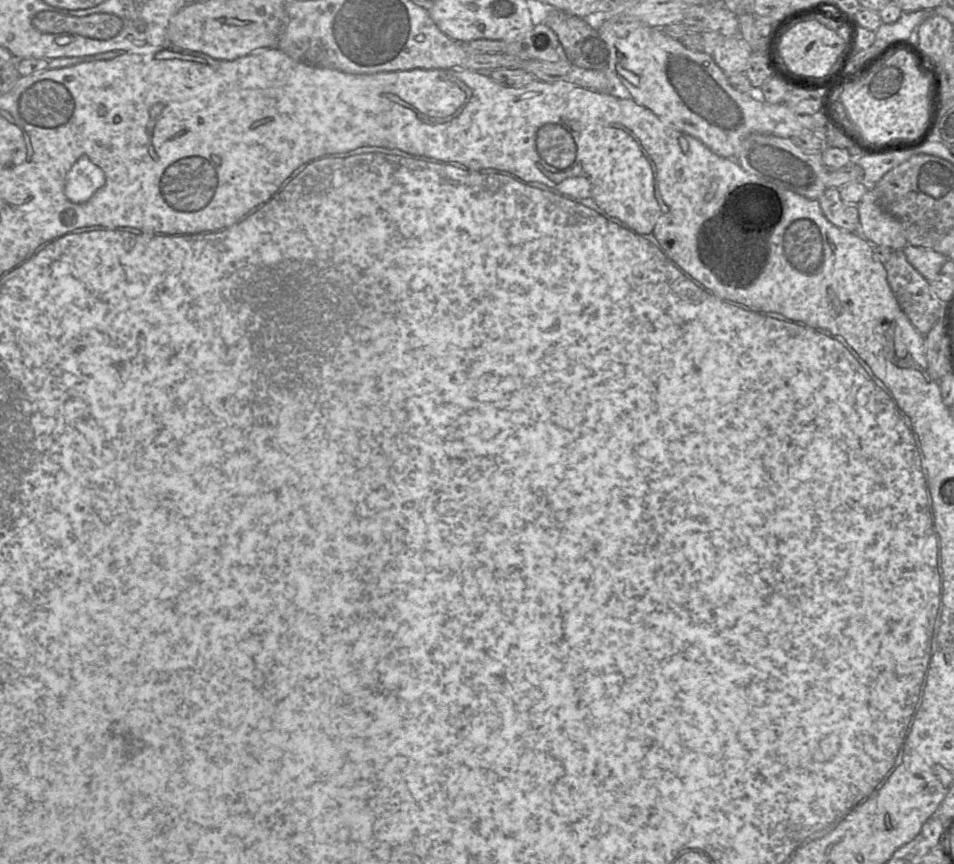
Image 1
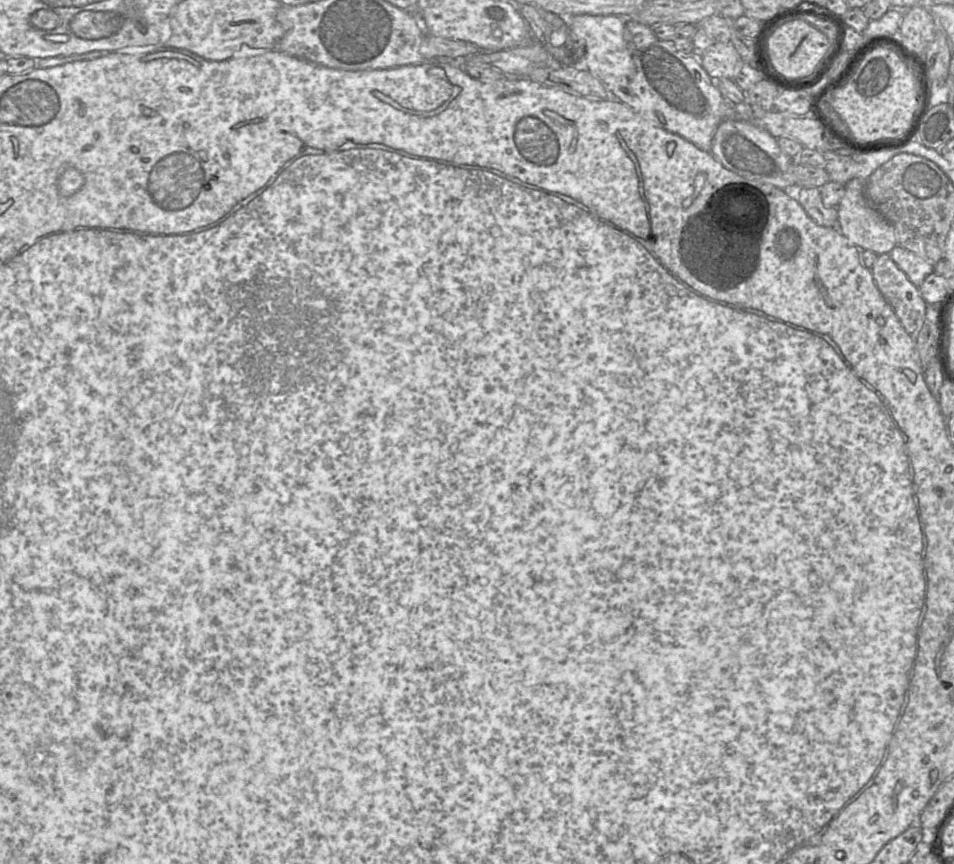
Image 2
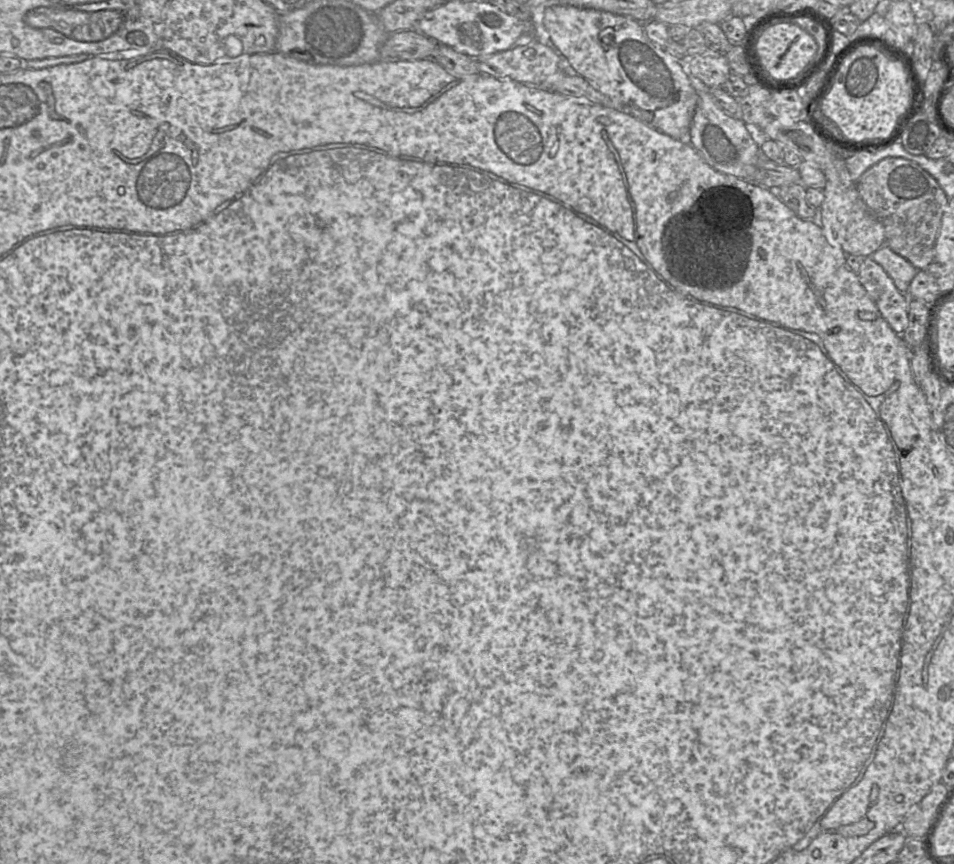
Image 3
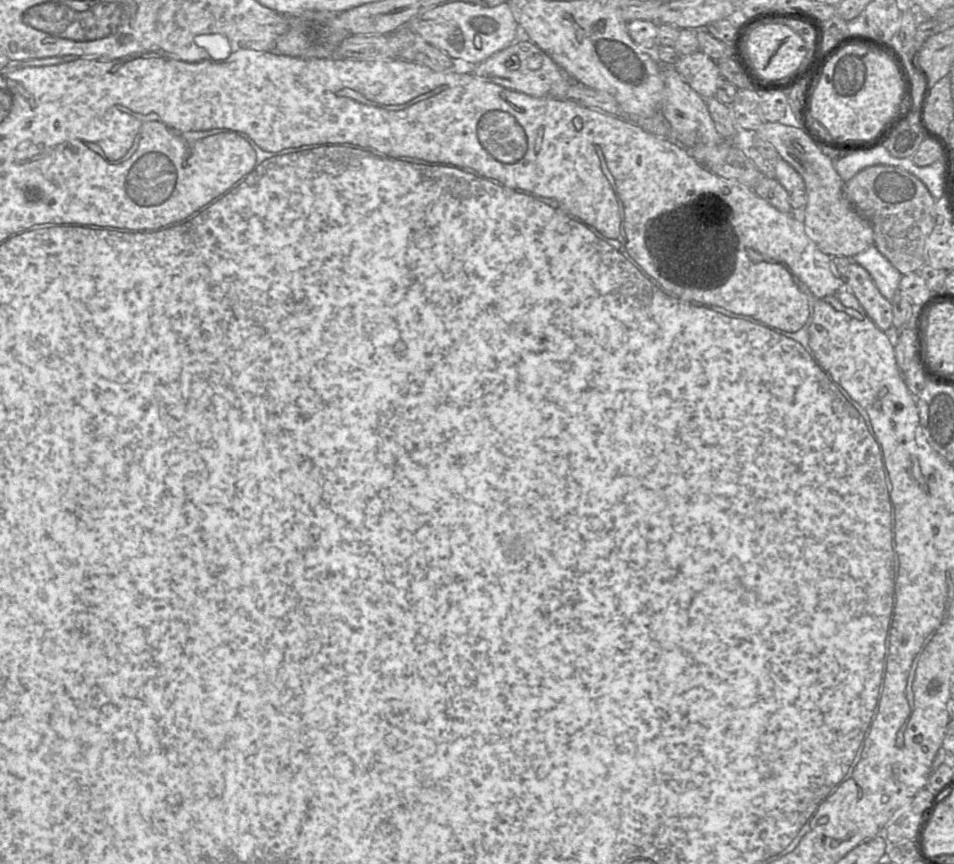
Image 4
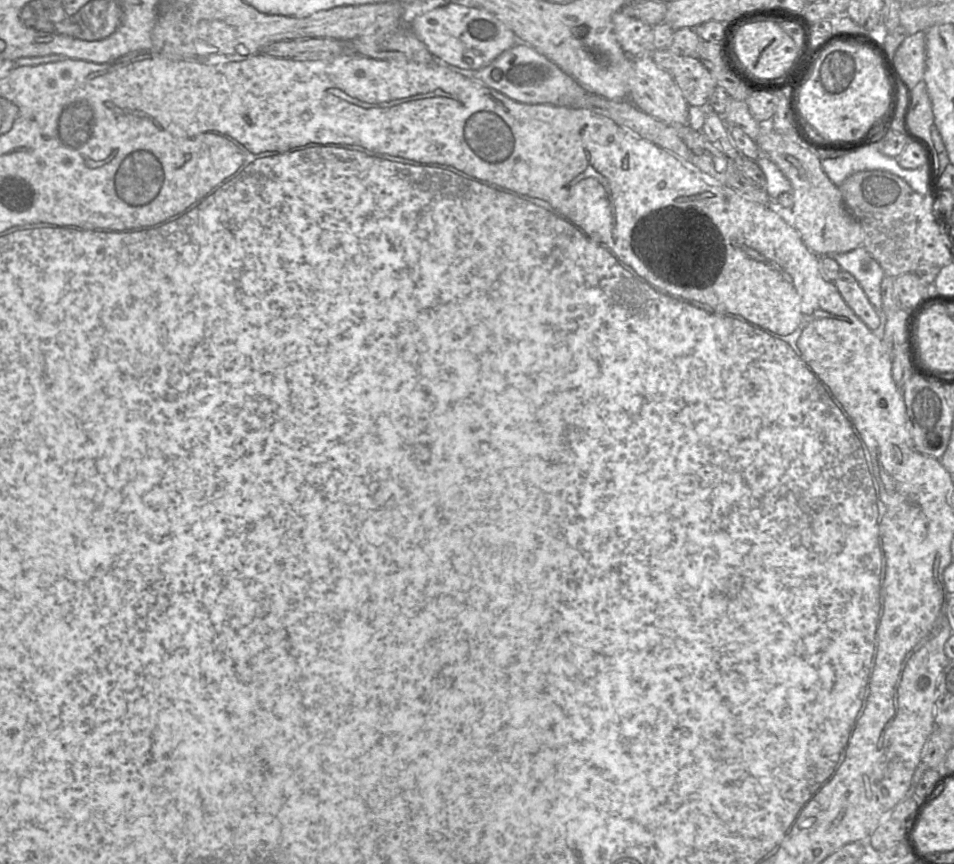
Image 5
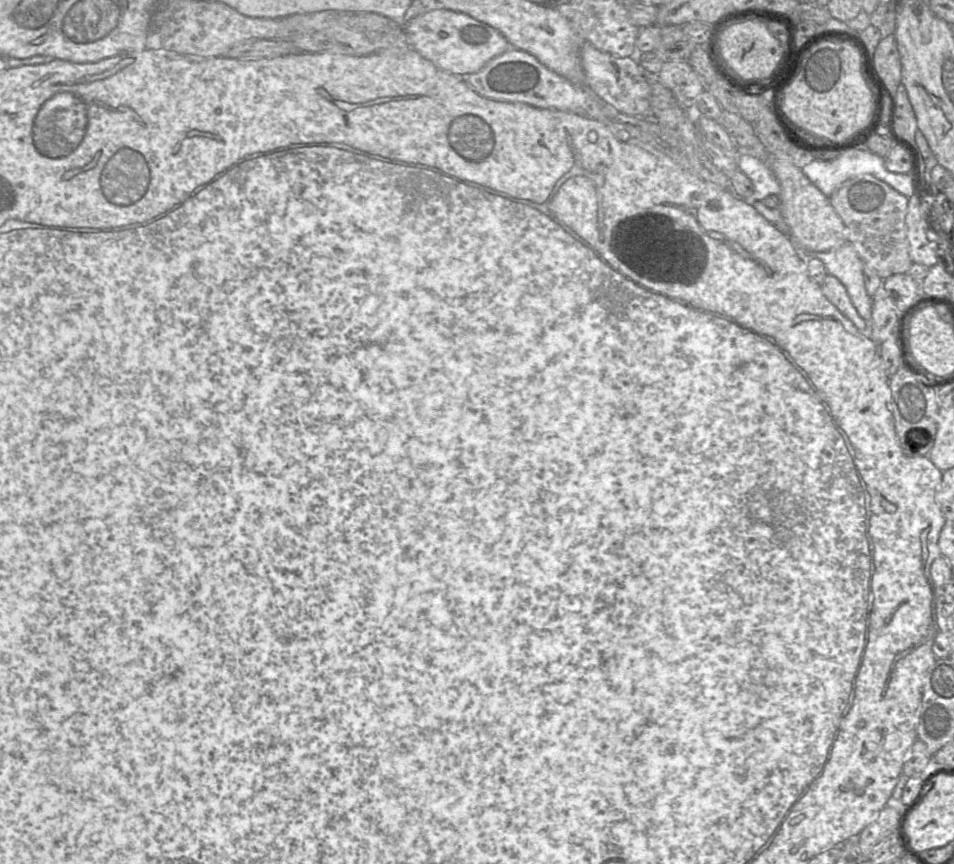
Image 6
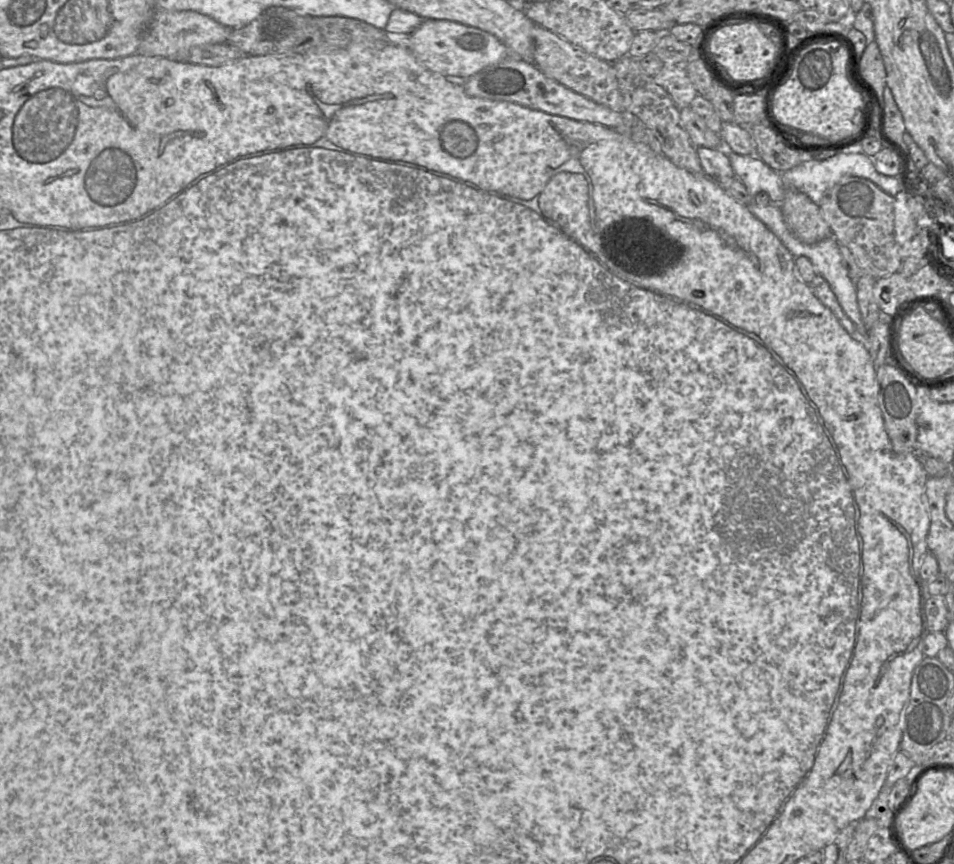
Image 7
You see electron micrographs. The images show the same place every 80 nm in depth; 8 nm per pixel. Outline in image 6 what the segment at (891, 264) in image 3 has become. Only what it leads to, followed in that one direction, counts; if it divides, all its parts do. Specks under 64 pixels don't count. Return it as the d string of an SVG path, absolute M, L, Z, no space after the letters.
M844 244L825 252L805 252L804 257L813 257L825 265L828 275L836 277L846 288L859 317L851 318L864 332L864 320L870 321L873 299L865 285L864 263L850 244Z

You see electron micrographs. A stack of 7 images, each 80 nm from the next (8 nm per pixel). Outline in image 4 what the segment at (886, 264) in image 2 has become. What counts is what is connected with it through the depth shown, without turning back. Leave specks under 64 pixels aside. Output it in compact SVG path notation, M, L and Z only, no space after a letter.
M853 263L847 269L845 282L874 324L882 331L891 331L892 304L880 293L869 272Z

